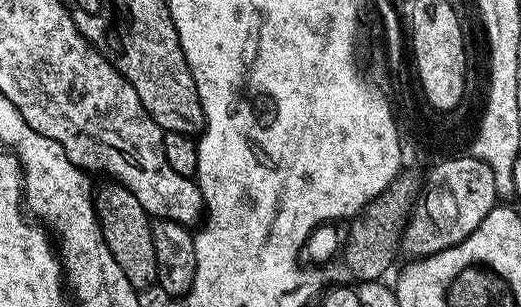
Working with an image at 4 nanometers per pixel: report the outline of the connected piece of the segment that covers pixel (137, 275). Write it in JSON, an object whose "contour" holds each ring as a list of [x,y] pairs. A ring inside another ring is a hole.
{"contour":[[[118,182],[98,185],[95,192],[95,213],[105,238],[105,246],[109,246],[109,254],[117,258],[117,266],[121,266],[125,278],[136,290],[143,289],[157,281],[157,250],[153,250],[153,223],[145,206],[137,202],[133,190],[129,190]]]}

